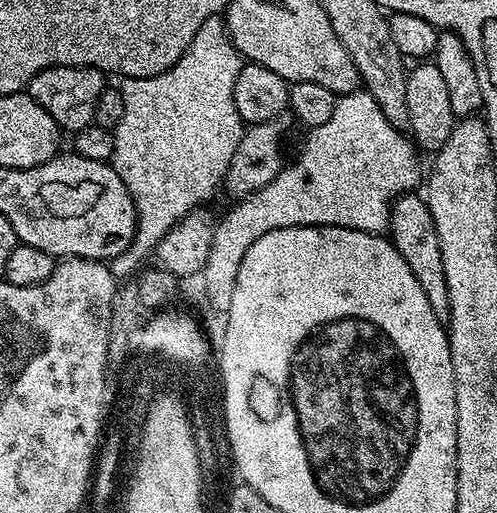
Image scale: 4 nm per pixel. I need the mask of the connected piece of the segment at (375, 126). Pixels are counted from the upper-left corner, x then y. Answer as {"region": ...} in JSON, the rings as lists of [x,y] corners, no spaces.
{"region":[[[358,91],[340,94],[331,119],[327,119],[323,127],[310,129],[304,135],[306,137],[301,145],[301,154],[294,159],[293,165],[286,164],[282,167],[279,175],[275,175],[275,179],[271,179],[267,187],[255,191],[250,197],[240,198],[234,204],[237,206],[230,213],[223,214],[221,221],[219,217],[214,224],[211,251],[207,251],[207,263],[199,274],[199,280],[205,288],[205,297],[209,300],[210,307],[221,315],[228,314],[231,307],[239,263],[243,263],[247,247],[251,247],[251,243],[255,243],[259,235],[296,225],[334,225],[381,235],[388,230],[393,202],[403,193],[414,192],[418,188],[417,184],[422,184],[423,169],[421,173],[414,142],[402,130],[387,123],[387,115],[383,115],[379,103],[375,103],[370,93]]]}

